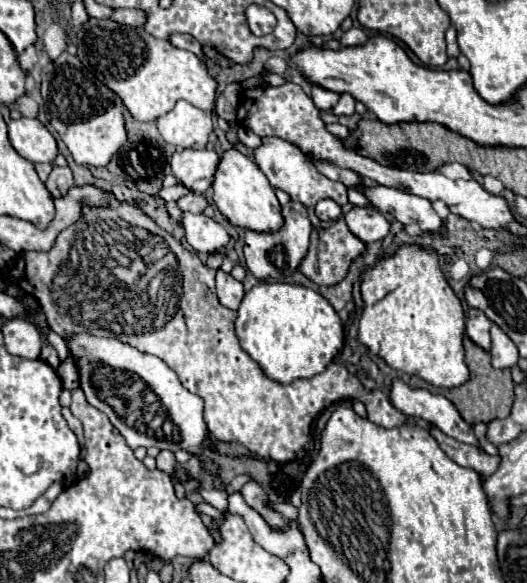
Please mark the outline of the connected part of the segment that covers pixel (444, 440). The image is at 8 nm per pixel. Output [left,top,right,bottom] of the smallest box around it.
[430,425,500,477]

